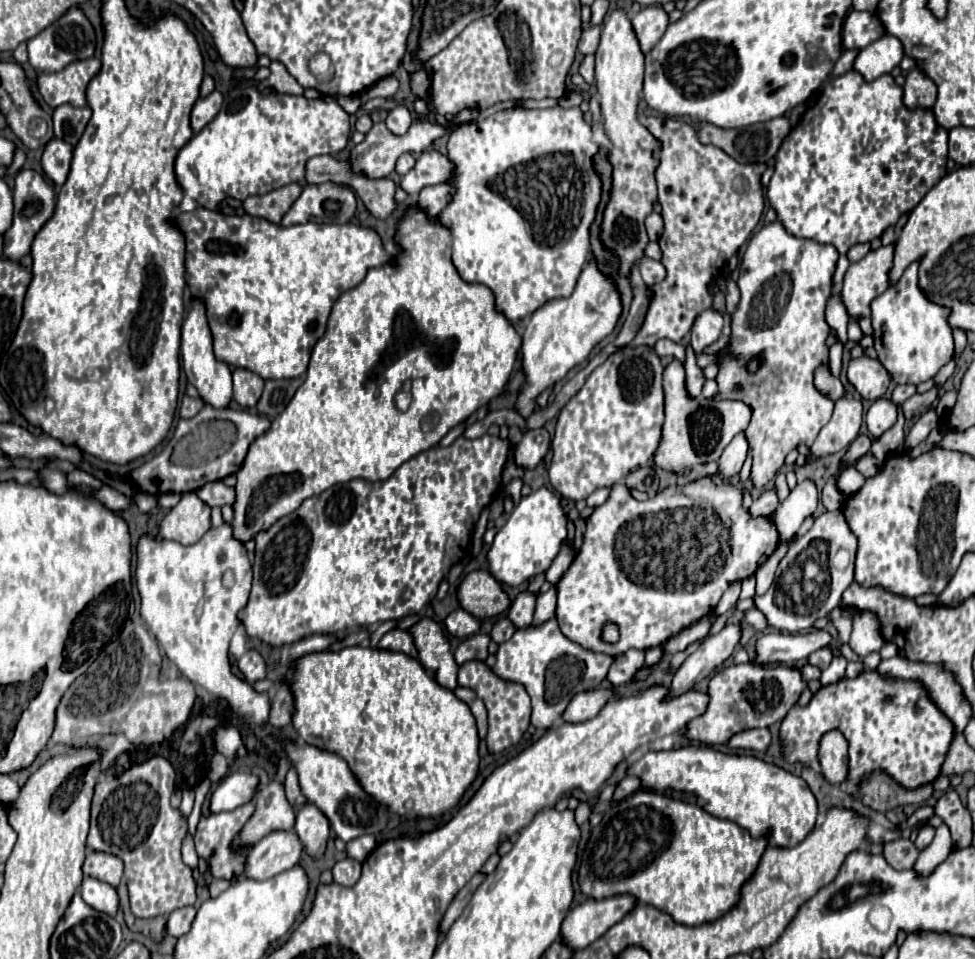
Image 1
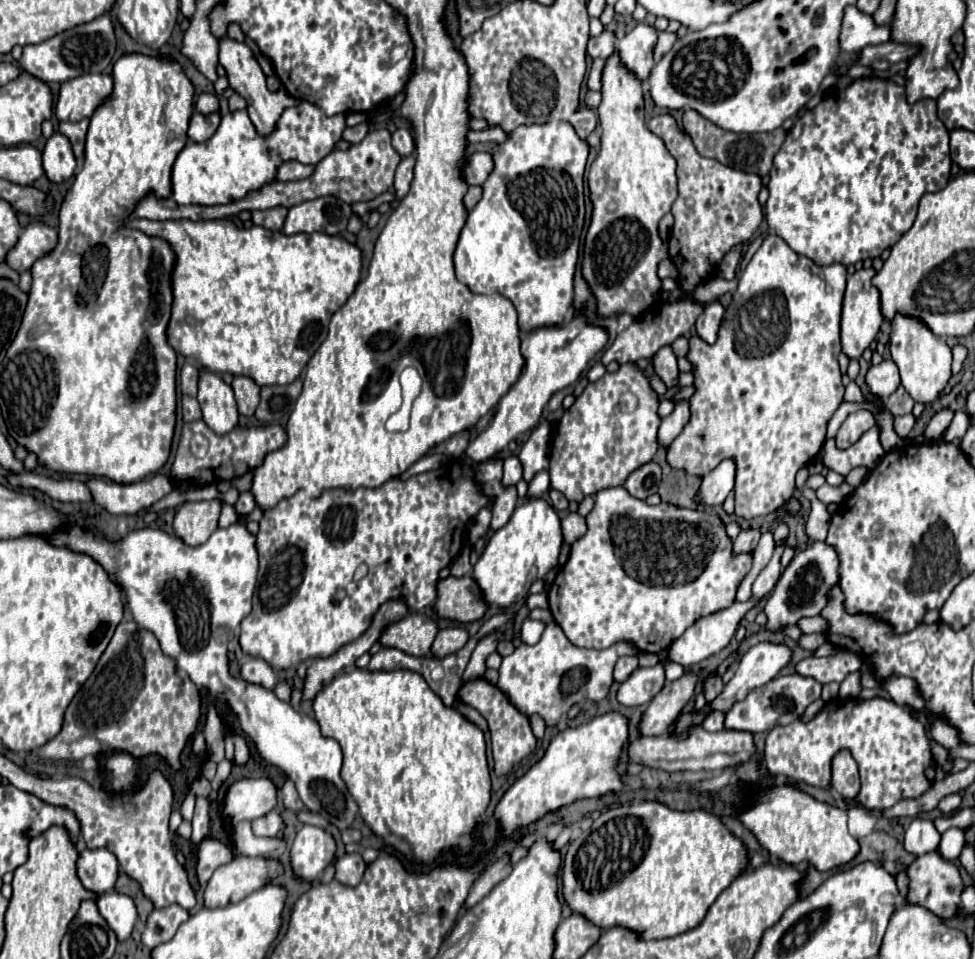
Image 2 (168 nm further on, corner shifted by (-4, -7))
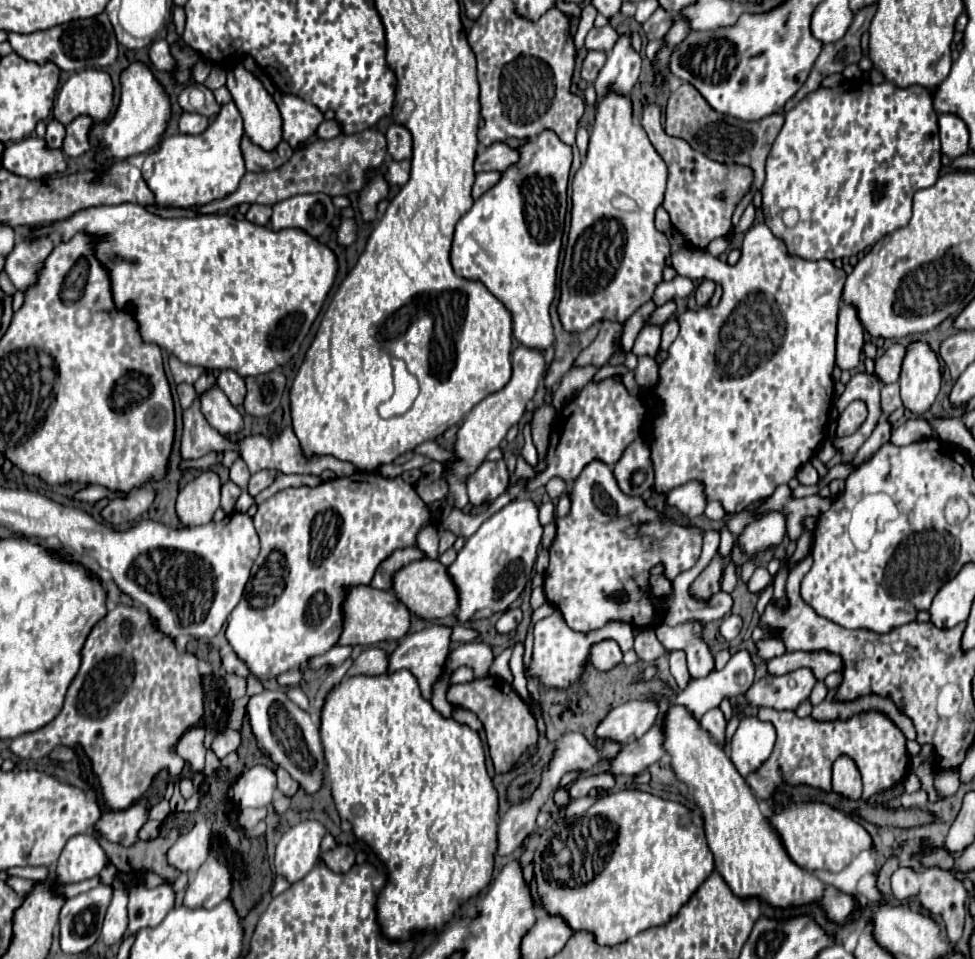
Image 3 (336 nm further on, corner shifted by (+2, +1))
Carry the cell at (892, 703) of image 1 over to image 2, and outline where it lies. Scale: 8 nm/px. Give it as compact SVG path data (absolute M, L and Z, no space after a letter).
M880 697L862 703L832 699L810 723L796 719L790 725L774 727L766 737L766 767L772 775L786 775L794 781L828 789L830 763L842 749L848 749L858 763L862 789L856 801L864 809L882 811L900 799L916 799L934 781L934 759L924 727L908 707Z

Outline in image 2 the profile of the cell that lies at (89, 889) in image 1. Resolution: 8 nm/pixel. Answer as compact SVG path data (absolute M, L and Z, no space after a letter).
M106 891L98 899L98 911L110 925L110 929L116 933L118 941L126 941L136 925L136 905L128 895L116 893L116 891Z

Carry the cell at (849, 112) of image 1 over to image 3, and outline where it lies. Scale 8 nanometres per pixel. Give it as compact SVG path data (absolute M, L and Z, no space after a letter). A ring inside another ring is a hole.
M862 79L842 81L832 89L820 87L786 113L784 127L766 159L762 209L768 211L768 227L786 243L790 255L808 261L834 261L858 255L910 221L912 195L936 183L942 165L940 157L938 113L932 107L932 93L926 87L912 85L900 89L890 81L872 85ZM790 207L800 213L796 225L797 211L786 211ZM782 213L784 223L780 219Z

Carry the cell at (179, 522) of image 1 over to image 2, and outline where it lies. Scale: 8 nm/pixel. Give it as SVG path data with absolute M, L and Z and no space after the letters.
M188 501L174 517L174 531L186 545L202 545L218 529L222 503L212 501Z

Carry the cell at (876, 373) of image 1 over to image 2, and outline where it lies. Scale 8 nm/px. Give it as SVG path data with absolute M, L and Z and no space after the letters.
M886 359L880 365L872 365L866 375L866 383L868 383L872 395L886 399L900 385L900 375L898 375L896 363L892 363L892 359Z

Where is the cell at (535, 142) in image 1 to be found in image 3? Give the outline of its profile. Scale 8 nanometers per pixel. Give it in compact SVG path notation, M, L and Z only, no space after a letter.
M544 129L536 139L518 147L520 159L510 165L500 181L474 201L472 209L460 217L452 241L452 269L458 277L480 281L512 313L514 337L526 347L546 351L554 343L550 305L556 297L556 269L562 251L564 219L568 209L568 173L572 165L572 147L566 145L552 129Z

